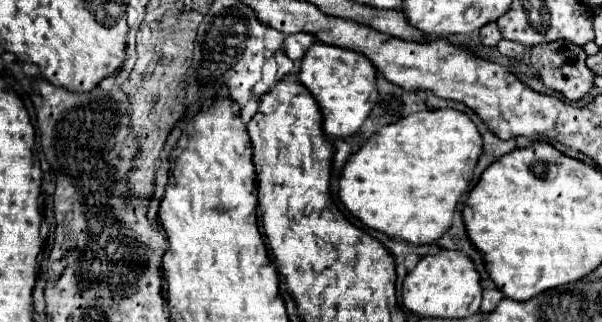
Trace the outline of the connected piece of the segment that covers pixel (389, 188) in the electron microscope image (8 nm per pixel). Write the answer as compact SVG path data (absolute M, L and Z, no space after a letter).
M454 108L426 110L410 114L396 124L378 130L346 162L340 176L340 198L344 206L366 226L402 238L410 244L432 244L452 226L456 206L472 188L472 174L482 152L482 134L466 112Z

